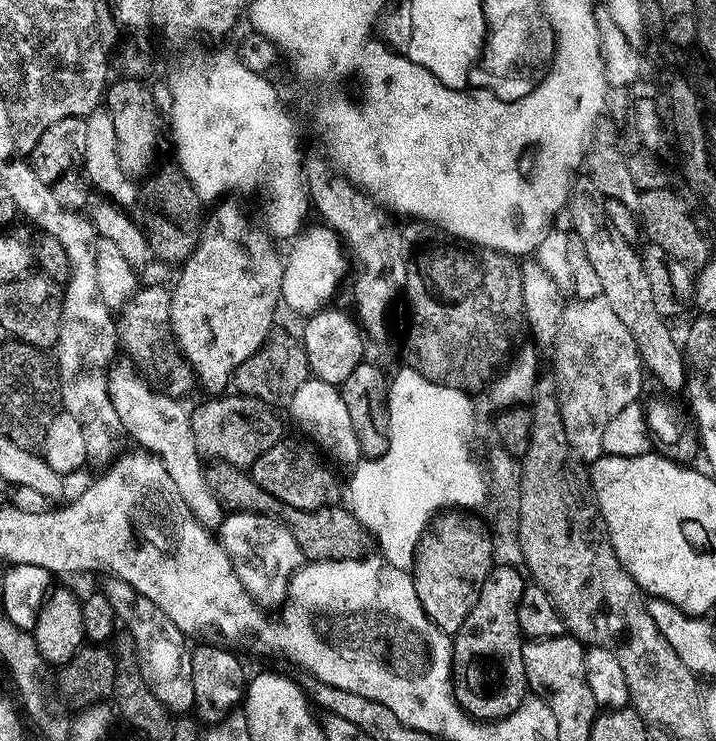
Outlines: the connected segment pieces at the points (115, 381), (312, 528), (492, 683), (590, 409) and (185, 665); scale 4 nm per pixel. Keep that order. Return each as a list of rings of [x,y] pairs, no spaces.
[[[111,375],[108,381],[111,400],[122,421],[125,433],[137,440],[141,449],[159,456],[162,466],[174,478],[174,486],[178,486],[178,494],[182,494],[182,502],[190,506],[194,518],[202,527],[216,530],[226,517],[226,508],[218,497],[212,493],[208,480],[204,477],[205,461],[200,455],[194,437],[191,413],[181,399],[172,398],[164,392],[152,387],[143,377]]]
[[[231,466],[225,467],[224,471],[224,484],[228,487],[228,500],[229,505],[236,504],[239,500],[244,500],[243,507],[250,512],[260,513],[262,515],[271,516],[273,518],[282,517],[283,523],[292,529],[297,540],[300,541],[300,549],[303,550],[305,557],[309,561],[321,564],[322,562],[342,562],[343,560],[367,560],[373,555],[374,541],[372,535],[365,530],[362,522],[358,522],[356,515],[344,506],[333,506],[330,508],[323,508],[317,512],[299,512],[293,508],[285,509],[284,505],[279,500],[275,500],[270,494],[266,494],[262,489],[254,487],[252,477],[247,471]]]
[[[493,567],[474,610],[470,610],[470,618],[454,636],[452,683],[456,700],[474,720],[495,722],[510,718],[530,696],[524,661],[526,637],[518,622],[518,606],[522,606],[526,587],[525,573],[521,572],[516,568]]]
[[[599,296],[574,302],[569,303],[564,309],[559,334],[554,343],[556,350],[554,383],[556,396],[560,400],[567,441],[570,442],[572,452],[579,458],[580,463],[591,466],[604,456],[602,441],[606,435],[606,426],[610,426],[610,422],[614,422],[614,418],[618,418],[618,414],[622,414],[626,406],[637,403],[643,397],[646,370],[637,343],[608,299]]]
[[[115,578],[109,579],[107,586],[104,586],[104,593],[109,598],[110,604],[117,611],[121,625],[125,627],[127,633],[135,640],[138,650],[139,666],[142,668],[142,676],[146,679],[146,684],[150,686],[151,693],[174,716],[189,715],[196,707],[194,698],[194,670],[193,670],[193,649],[188,637],[179,630],[178,626],[171,622],[166,614],[159,610],[154,602],[150,602],[144,595],[138,594],[136,590],[124,580]]]

